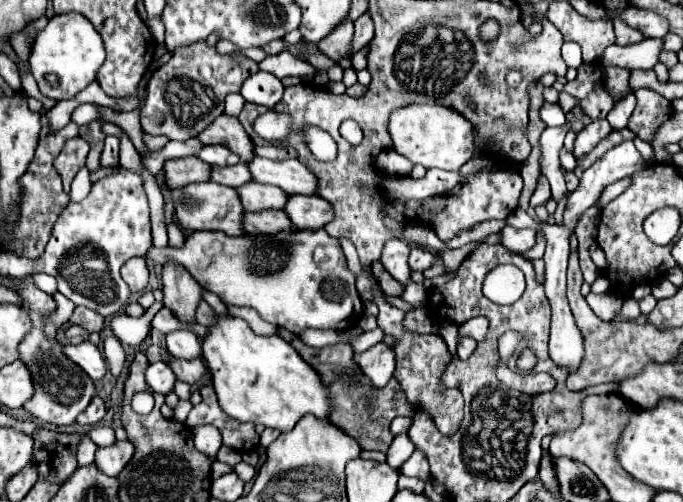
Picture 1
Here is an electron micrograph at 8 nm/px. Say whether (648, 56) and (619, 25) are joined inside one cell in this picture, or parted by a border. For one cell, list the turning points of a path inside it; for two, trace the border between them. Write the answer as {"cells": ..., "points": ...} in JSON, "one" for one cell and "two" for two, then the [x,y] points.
{"cells":"two","points":[[615,43],[618,44],[618,46],[637,44],[638,42],[641,42],[645,37]]}

